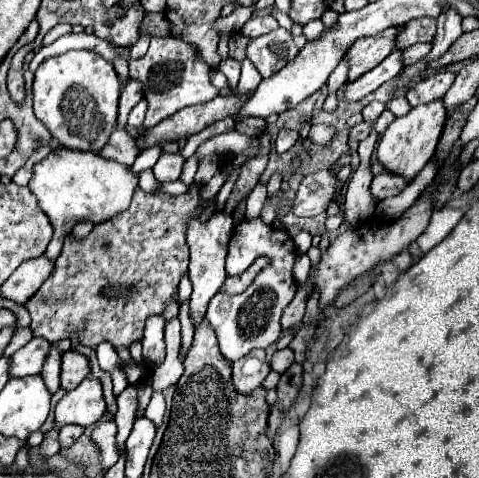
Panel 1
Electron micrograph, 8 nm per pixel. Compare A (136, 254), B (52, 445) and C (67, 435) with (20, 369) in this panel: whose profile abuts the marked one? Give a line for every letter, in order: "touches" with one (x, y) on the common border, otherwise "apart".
A: touches (44, 338)
B: apart
C: apart

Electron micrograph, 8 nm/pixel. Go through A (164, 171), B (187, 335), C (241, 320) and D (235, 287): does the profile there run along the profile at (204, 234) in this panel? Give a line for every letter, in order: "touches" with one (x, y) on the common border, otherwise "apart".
A: apart
B: touches (189, 315)
C: touches (227, 251)
D: touches (223, 283)

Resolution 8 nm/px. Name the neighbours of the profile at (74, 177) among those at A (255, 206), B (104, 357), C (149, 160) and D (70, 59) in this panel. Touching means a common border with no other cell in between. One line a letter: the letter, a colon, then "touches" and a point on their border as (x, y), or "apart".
A: apart
B: apart
C: touches (133, 171)
D: touches (77, 149)

